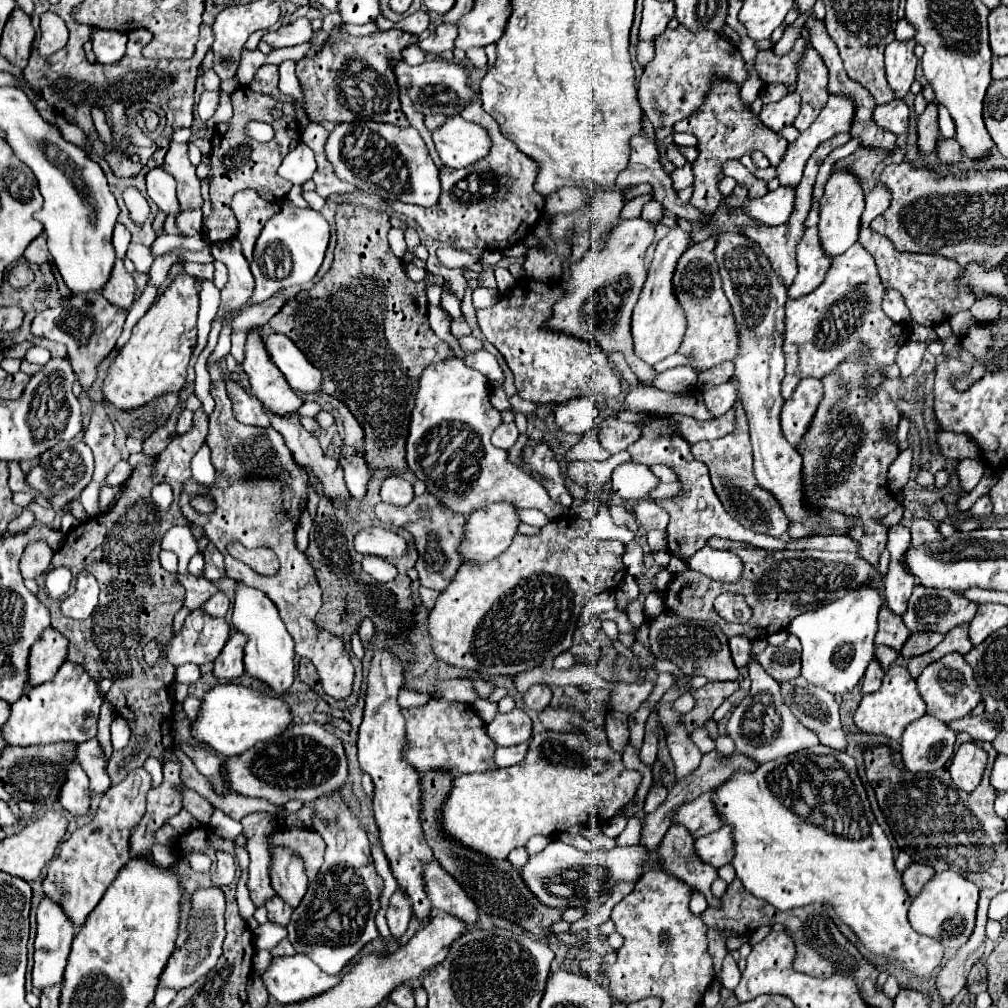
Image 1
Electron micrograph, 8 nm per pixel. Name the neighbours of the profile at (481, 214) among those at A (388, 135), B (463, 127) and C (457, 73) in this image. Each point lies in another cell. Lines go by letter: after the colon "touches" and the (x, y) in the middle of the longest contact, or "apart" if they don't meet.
A: touches (422, 205)
B: touches (480, 157)
C: touches (467, 105)

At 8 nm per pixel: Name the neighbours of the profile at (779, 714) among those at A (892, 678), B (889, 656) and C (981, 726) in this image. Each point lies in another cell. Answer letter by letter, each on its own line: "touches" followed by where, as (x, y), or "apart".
A: apart
B: apart
C: apart

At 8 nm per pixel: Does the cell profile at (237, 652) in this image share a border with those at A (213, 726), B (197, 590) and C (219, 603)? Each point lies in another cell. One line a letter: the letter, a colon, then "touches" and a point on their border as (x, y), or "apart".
A: touches (227, 680)
B: apart
C: apart

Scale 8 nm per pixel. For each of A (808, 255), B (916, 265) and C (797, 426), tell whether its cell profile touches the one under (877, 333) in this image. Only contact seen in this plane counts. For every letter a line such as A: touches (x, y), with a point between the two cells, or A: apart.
A: touches (816, 287)
B: touches (874, 262)
C: touches (799, 381)

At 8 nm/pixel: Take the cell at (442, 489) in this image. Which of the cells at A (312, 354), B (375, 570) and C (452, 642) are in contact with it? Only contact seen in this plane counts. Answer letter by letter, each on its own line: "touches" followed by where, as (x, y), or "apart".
A: touches (414, 406)
B: apart
C: touches (561, 518)

